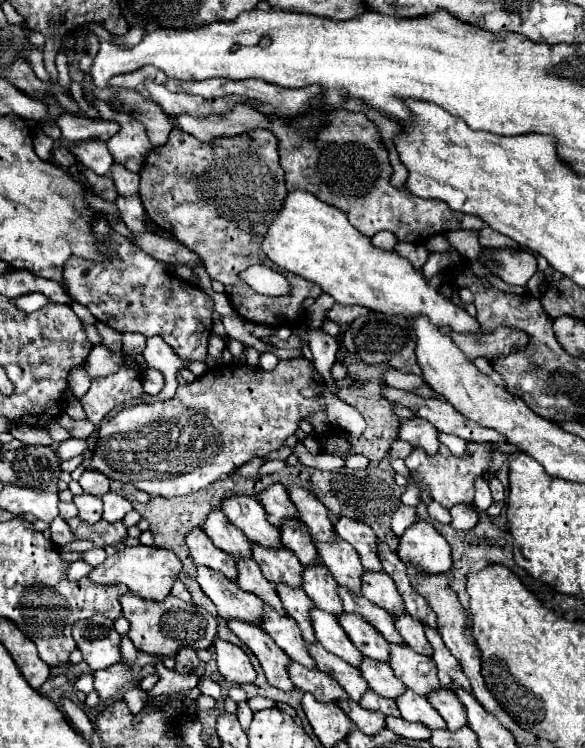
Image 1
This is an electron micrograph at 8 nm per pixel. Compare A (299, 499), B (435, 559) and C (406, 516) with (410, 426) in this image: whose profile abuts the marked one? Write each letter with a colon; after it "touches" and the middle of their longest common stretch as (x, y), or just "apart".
A: apart
B: apart
C: apart

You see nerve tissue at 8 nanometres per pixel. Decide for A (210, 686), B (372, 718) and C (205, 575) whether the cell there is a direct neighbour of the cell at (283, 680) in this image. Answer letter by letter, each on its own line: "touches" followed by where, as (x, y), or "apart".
A: apart
B: apart
C: touches (244, 622)

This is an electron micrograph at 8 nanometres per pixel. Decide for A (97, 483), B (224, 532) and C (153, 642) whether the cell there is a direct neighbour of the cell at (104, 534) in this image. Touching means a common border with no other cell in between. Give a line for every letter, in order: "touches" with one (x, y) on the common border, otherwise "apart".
A: apart
B: apart
C: apart

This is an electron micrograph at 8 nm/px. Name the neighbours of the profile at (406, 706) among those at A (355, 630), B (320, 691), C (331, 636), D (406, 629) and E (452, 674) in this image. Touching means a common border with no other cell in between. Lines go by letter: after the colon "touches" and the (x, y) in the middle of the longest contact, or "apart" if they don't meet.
A: apart
B: apart
C: apart
D: apart
E: apart

